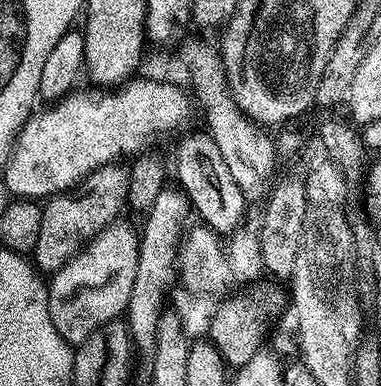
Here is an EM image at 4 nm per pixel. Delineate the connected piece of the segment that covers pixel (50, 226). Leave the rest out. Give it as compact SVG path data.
M114 163L102 166L75 188L52 196L42 206L41 230L33 252L33 261L40 270L56 272L94 236L122 216L122 209L128 206L131 175L130 168L123 165Z

